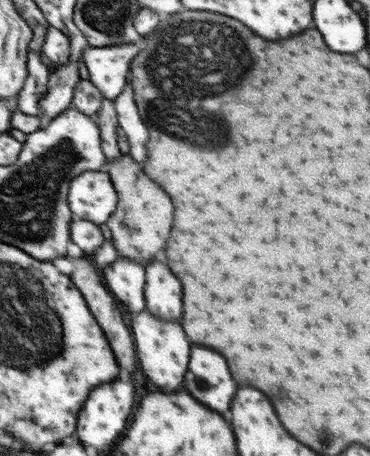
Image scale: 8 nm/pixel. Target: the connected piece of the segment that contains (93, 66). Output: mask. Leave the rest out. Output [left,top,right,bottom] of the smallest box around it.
[84,43,140,100]

